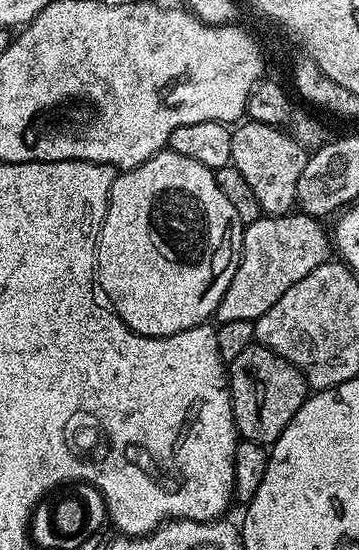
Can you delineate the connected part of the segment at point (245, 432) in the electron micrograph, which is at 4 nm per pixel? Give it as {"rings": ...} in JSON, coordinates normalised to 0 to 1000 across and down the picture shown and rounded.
{"rings":[[[696,622],[688,633],[655,644],[652,656],[638,656],[635,689],[652,773],[663,776],[666,795],[733,811],[760,809],[780,796],[858,718],[858,700],[838,673],[716,622]]]}

